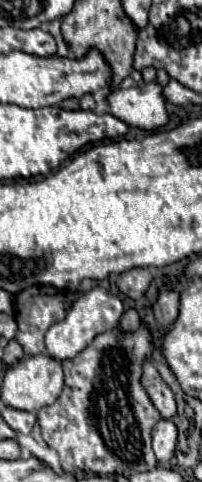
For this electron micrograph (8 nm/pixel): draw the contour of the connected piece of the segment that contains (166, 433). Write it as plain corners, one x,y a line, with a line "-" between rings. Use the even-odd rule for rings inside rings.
159,420
153,426
153,452
161,464
167,464
175,456
177,428
171,420

